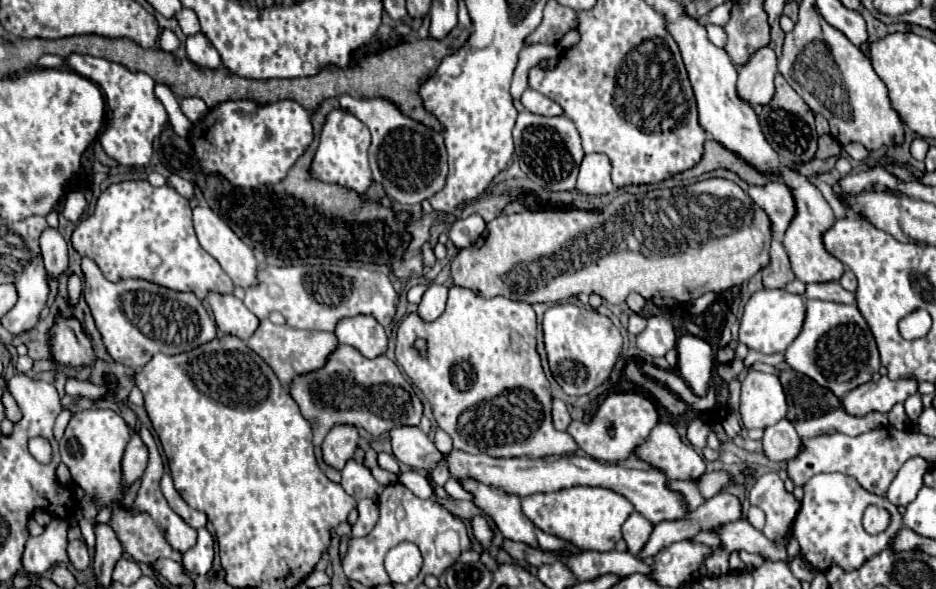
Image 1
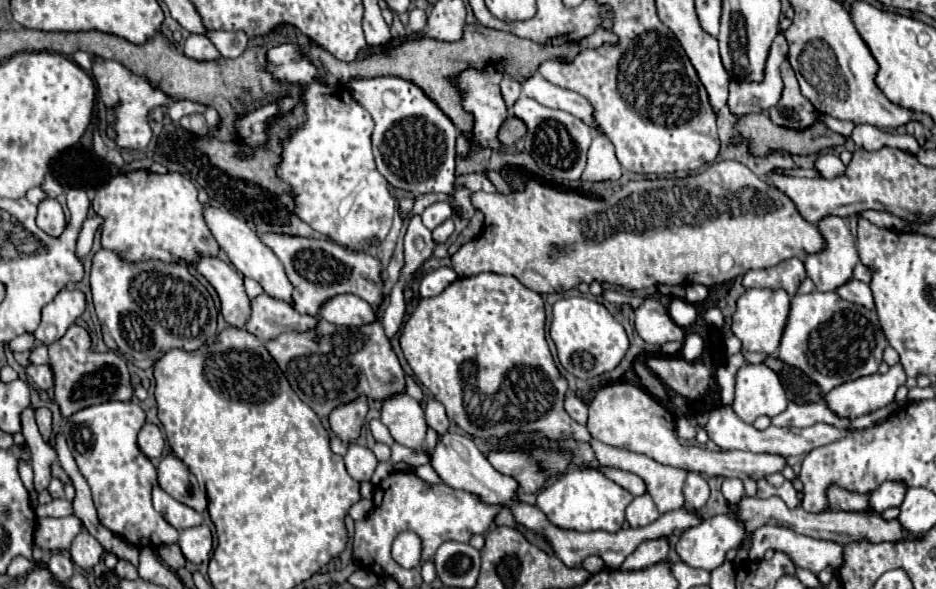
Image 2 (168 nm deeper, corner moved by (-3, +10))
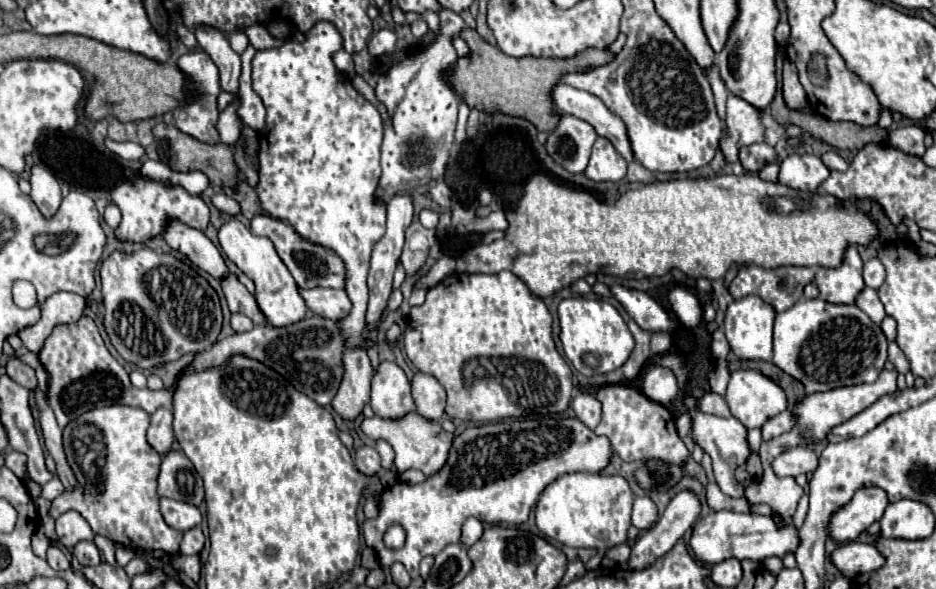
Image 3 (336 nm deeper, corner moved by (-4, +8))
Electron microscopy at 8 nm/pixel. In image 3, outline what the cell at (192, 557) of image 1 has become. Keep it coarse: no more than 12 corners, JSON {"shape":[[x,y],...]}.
{"shape":[[200,526],[184,532],[180,554],[200,554],[206,542]]}

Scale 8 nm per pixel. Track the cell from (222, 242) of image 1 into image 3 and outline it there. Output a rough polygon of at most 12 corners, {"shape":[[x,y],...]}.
{"shape":[[230,218],[224,254],[256,284],[272,326],[306,314],[298,286],[270,238]]}

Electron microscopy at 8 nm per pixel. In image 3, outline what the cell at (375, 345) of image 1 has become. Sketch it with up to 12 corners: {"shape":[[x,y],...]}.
{"shape":[[300,290],[322,318],[340,320],[352,310],[344,290]]}

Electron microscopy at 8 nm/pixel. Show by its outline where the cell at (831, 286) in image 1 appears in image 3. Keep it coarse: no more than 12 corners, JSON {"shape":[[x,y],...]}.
{"shape":[[864,288],[856,296],[856,306],[872,322],[880,324],[886,316],[874,288]]}

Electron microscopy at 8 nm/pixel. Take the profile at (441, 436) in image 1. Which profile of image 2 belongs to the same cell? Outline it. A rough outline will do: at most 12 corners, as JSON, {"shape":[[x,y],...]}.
{"shape":[[439,400],[425,402],[425,420],[431,428],[445,434],[449,418]]}

